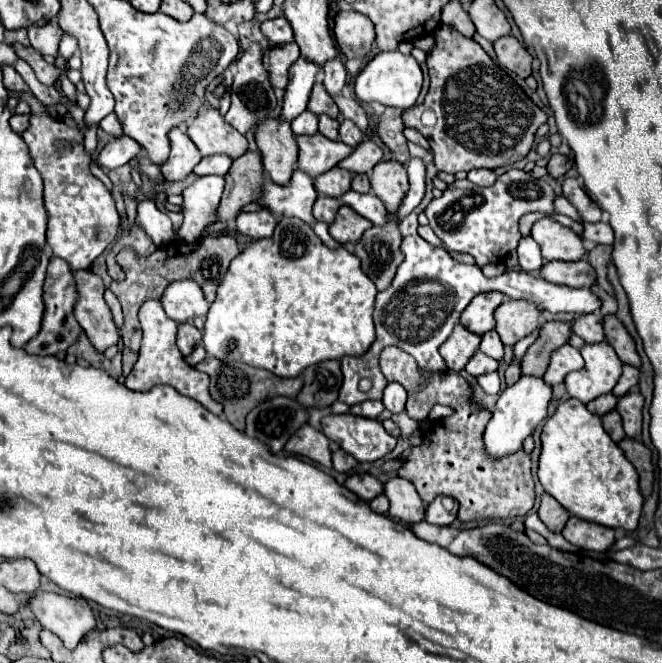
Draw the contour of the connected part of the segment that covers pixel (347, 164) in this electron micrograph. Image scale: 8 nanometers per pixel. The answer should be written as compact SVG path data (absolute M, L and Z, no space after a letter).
M363 140L351 152L351 156L347 156L345 160L339 162L339 166L345 168L345 170L349 170L349 172L353 172L353 174L367 174L381 160L383 160L383 150L377 144L373 144L371 140Z

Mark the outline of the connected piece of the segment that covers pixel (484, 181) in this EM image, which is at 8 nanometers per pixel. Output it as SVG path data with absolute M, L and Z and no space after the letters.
M471 170L469 180L477 186L491 186L495 182L495 172L493 170Z

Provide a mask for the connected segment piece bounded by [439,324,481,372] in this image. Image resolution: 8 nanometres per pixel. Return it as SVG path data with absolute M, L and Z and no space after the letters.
M457 324L455 332L439 348L439 352L441 352L447 368L453 370L453 372L459 372L459 370L465 368L469 358L479 350L479 344L481 344L481 336L469 332L461 324Z

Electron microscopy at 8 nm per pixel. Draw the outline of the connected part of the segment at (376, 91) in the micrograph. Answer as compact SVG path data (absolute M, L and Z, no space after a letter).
M393 50L393 52L379 52L363 68L363 72L357 76L357 82L355 82L355 94L361 102L381 102L385 106L411 108L417 104L421 86L423 86L423 74L417 60L411 54L405 56Z

